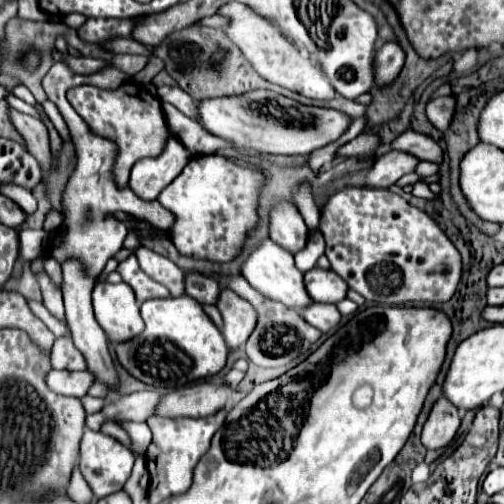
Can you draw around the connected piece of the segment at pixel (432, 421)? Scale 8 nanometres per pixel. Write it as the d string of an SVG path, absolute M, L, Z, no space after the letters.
M440 397L430 415L428 415L428 421L424 423L424 431L422 431L422 443L426 449L440 449L444 445L448 445L458 427L460 427L460 411L446 399L446 397Z

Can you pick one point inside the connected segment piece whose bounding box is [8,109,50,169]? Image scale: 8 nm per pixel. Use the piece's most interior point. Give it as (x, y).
(31, 128)

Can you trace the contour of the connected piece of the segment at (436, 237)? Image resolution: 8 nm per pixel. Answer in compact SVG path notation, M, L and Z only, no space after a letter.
M340 189L320 209L320 231L326 241L326 257L330 259L332 269L366 301L380 305L436 305L448 301L458 287L462 261L452 241L448 241L424 211L412 207L406 199L388 189Z

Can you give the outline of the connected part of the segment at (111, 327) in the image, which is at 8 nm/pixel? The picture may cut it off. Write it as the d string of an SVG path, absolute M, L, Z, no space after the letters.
M126 283L96 285L92 291L92 305L94 317L106 331L112 345L130 341L130 337L136 337L136 333L144 331L140 307Z

